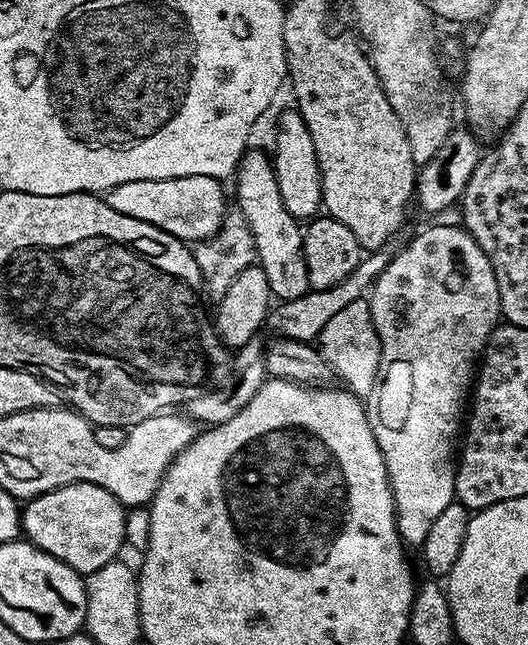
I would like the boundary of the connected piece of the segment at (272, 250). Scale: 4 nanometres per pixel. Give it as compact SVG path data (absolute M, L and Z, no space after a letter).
M254 148L247 149L237 164L235 180L236 206L254 234L258 267L266 274L269 293L282 302L300 297L309 291L303 229L282 203L269 155Z

